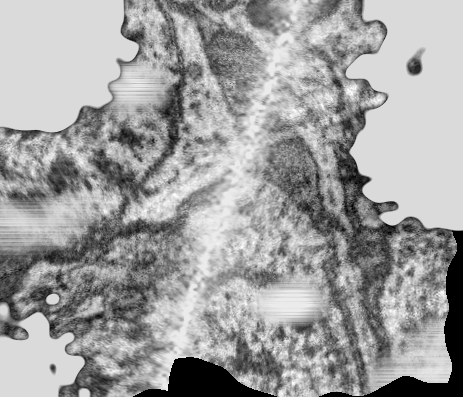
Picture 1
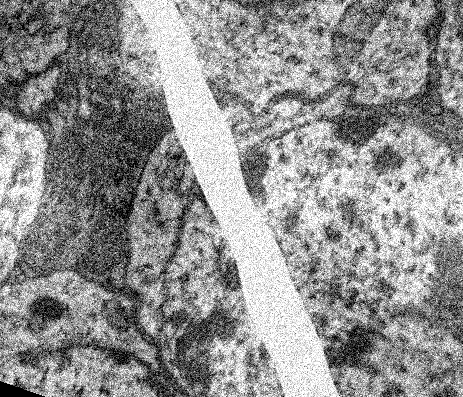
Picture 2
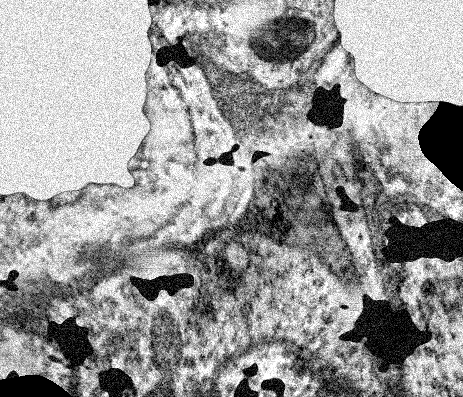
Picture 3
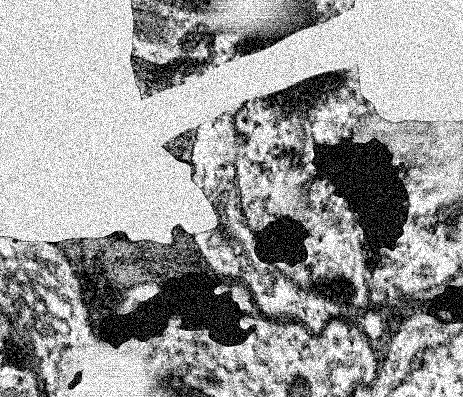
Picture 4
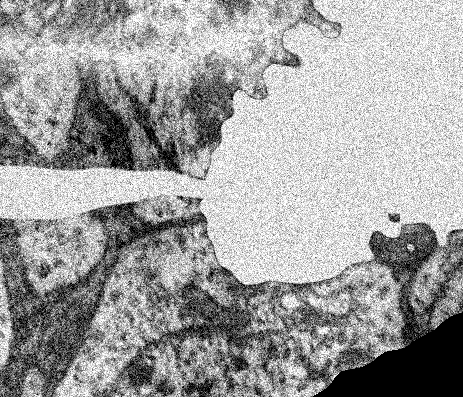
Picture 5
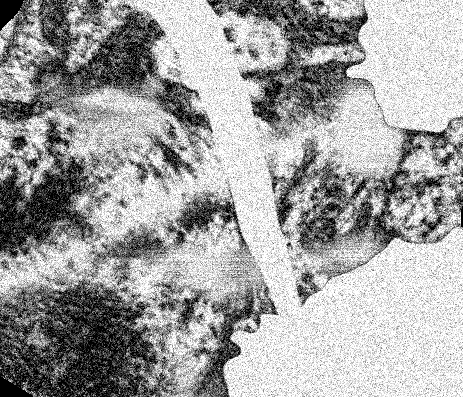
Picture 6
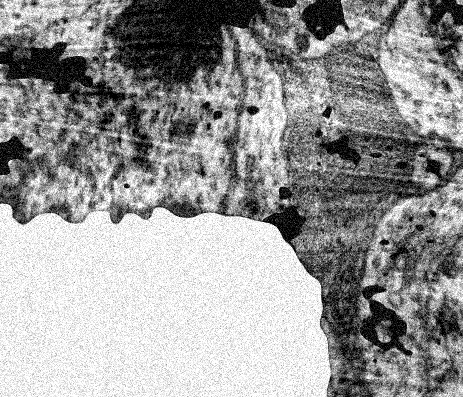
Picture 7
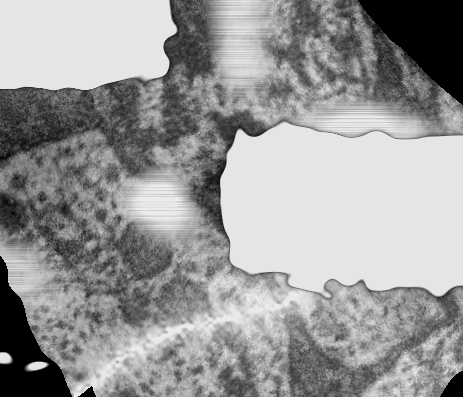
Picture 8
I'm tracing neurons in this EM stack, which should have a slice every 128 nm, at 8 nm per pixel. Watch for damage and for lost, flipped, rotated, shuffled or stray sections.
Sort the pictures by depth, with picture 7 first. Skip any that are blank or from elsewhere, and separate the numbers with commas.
7, 4, 2, 3, 1, 6, 5, 8

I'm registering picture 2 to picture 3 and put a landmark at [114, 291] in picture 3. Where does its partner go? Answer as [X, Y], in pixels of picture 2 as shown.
[359, 96]

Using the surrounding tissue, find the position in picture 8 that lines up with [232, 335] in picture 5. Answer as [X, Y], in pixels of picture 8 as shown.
[133, 317]

